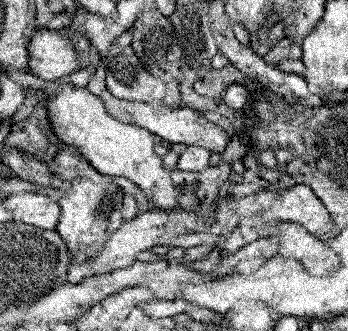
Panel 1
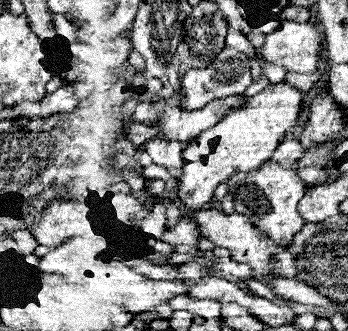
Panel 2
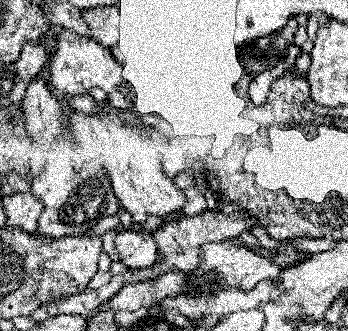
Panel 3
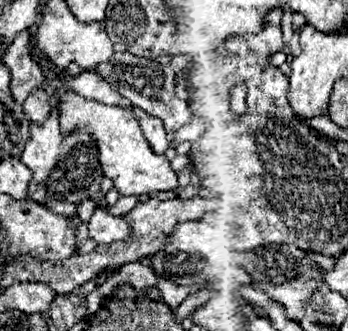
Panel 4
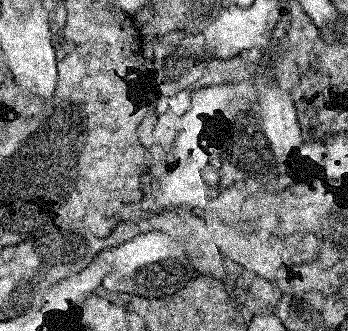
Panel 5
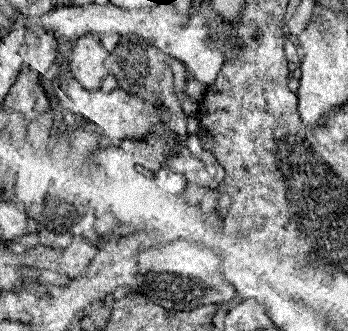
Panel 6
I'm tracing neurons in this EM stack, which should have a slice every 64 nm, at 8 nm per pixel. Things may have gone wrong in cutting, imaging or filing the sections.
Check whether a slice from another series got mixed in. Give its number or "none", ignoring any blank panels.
none

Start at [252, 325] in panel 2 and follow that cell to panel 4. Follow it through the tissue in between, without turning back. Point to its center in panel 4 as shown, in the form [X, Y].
[33, 298]

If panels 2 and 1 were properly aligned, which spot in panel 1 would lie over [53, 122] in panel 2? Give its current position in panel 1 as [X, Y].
[302, 106]

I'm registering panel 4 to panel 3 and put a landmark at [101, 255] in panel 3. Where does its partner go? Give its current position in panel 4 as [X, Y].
[82, 230]

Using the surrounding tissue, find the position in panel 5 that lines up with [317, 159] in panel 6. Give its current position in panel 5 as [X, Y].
[42, 127]

